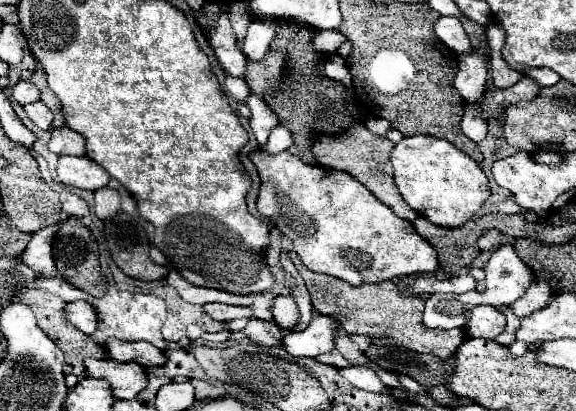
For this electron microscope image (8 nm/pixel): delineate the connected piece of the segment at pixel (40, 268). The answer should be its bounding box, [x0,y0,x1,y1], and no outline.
[22,226,58,278]

